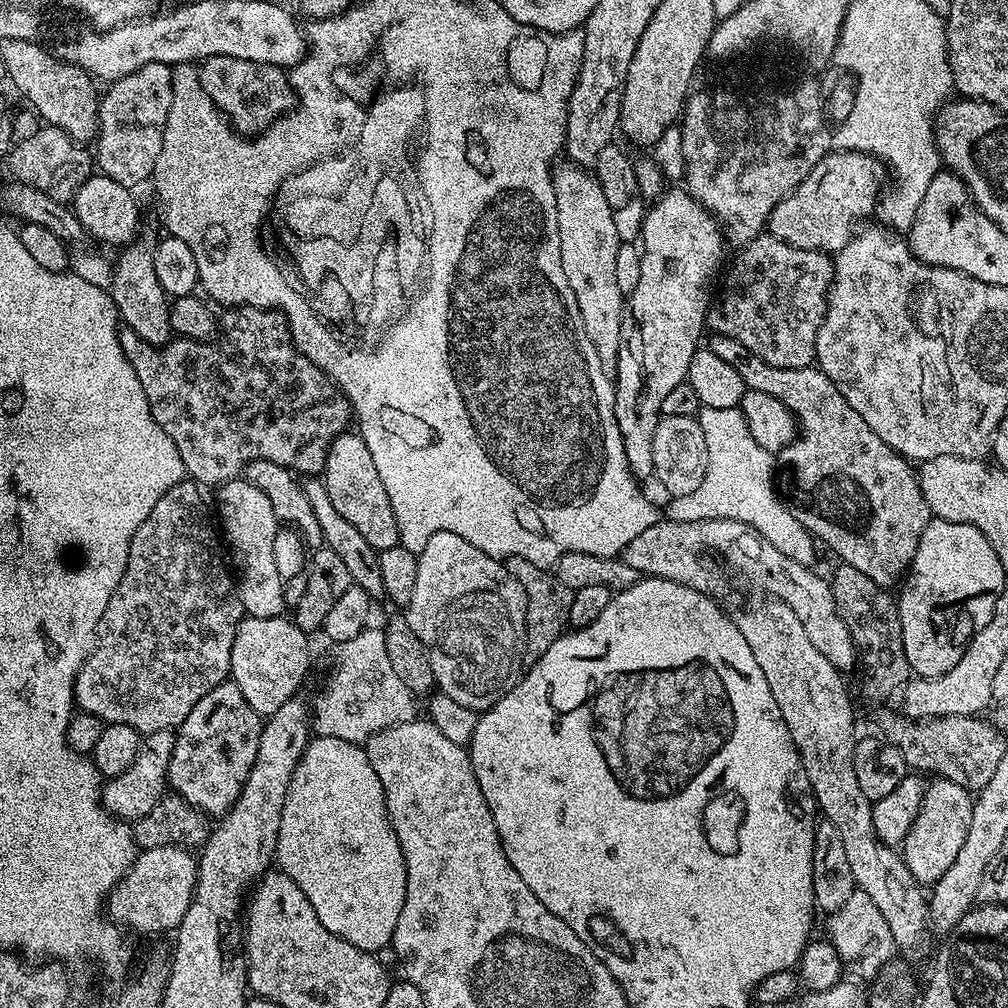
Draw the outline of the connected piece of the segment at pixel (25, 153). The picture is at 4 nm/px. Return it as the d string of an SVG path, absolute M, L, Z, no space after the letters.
M41 126L38 134L15 141L6 157L6 163L12 171L13 181L34 186L34 190L42 190L42 194L54 198L59 204L72 201L78 186L82 186L82 182L86 182L94 172L94 160L89 149L72 140L70 134L51 126Z

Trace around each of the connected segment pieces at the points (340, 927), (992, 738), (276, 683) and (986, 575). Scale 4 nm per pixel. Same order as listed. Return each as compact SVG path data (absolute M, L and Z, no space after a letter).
M313 735L309 739L290 778L290 790L286 790L275 863L306 894L318 922L330 934L373 954L391 945L402 902L406 902L406 862L388 817L382 782L378 782L378 774L374 774L374 766L370 766L368 753L361 745L329 736Z
M899 711L888 712L880 720L880 728L883 739L892 744L902 754L905 764L909 769L917 773L936 772L937 777L954 782L958 786L968 789L975 794L980 791L990 778L994 778L994 770L998 767L998 762L1002 762L1002 754L1006 750L1005 733L996 727L995 723L988 724L979 715L975 716L939 716L933 720L911 720L908 716Z
M246 616L236 628L234 646L231 647L230 678L242 691L242 696L250 703L254 711L261 716L272 715L274 710L283 706L290 697L297 695L298 686L303 682L310 666L309 637L295 621L287 617L252 618Z
M935 518L929 522L926 530L922 530L922 542L918 542L918 550L912 559L911 569L903 581L904 589L898 592L900 617L902 618L902 646L906 646L906 658L910 661L913 673L917 677L927 678L946 674L946 670L950 670L950 666L954 666L958 662L958 658L962 658L962 654L974 638L974 634L978 634L982 630L982 626L986 626L986 622L990 622L990 614L994 614L996 596L1002 594L1002 590L1006 587L1004 576L1006 576L1006 570L1002 566L1002 562L998 560L998 554L994 554L994 546L990 546L990 542L986 538L986 534L982 534L982 530L962 522L946 522Z

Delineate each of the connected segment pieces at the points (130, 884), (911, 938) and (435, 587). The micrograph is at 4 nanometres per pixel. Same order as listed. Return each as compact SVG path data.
M176 844L143 849L127 874L109 892L106 901L108 919L136 932L171 933L182 922L192 901L192 893L196 891L197 867L193 853Z
M764 598L761 604L746 609L741 616L737 615L735 622L738 630L742 630L742 638L746 638L746 646L750 646L758 666L762 666L762 674L766 674L766 682L770 685L770 694L774 694L774 702L778 702L778 710L782 710L782 722L786 722L786 730L790 730L790 738L800 755L819 815L828 820L830 826L835 826L842 838L842 847L846 849L850 870L854 870L857 889L870 894L874 906L882 910L882 918L886 918L886 926L890 926L893 945L899 951L900 948L904 952L918 951L930 937L928 896L914 874L910 874L903 855L893 845L884 844L874 830L874 801L862 792L854 770L858 733L852 700L844 685L845 677L829 662L826 654L818 654L814 642L810 642L806 635L806 626L798 622L794 610L790 610L786 602Z
M434 534L418 553L416 561L418 578L414 581L414 594L406 606L406 618L410 622L410 630L414 630L422 646L426 646L436 688L450 694L454 702L470 706L470 710L477 714L493 708L520 681L526 664L526 594L522 586L518 586L497 557L478 550L478 546L470 546L470 542L466 542L466 538L458 538L458 534Z

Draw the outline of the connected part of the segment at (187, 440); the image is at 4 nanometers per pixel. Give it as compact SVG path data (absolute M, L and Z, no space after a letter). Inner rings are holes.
M233 308L225 313L218 324L220 344L173 338L166 344L149 346L145 340L137 339L135 341L137 350L145 352L144 356L136 357L133 354L134 350L131 348L131 344L122 343L122 354L129 356L127 363L134 366L133 373L138 374L138 382L140 388L146 392L148 410L154 414L154 422L160 424L162 430L166 430L166 434L170 434L170 442L174 442L174 446L178 446L178 456L182 458L185 473L201 486L207 486L207 484L219 486L225 484L227 480L235 480L243 473L244 467L255 460L274 462L304 478L319 477L323 473L326 454L330 450L334 438L349 431L350 425L353 423L352 407L349 406L348 399L340 393L339 388L333 384L326 373L320 370L314 362L310 362L310 358L306 358L302 352L297 350L296 343L292 341L292 332L288 329L288 320L284 317L284 313L270 308Z

